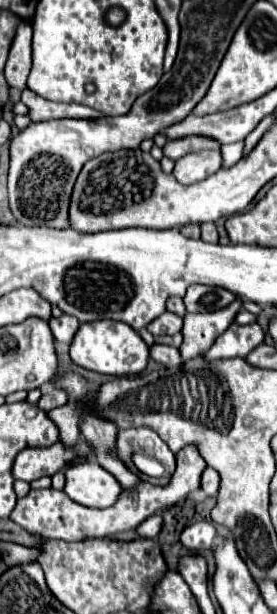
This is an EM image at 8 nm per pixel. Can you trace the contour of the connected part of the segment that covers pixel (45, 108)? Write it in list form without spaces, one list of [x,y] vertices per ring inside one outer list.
[[[23,90],[21,102],[29,108],[29,118],[33,122],[49,120],[49,118],[103,118],[101,112],[83,106],[83,104],[57,104],[43,100],[41,96],[35,96],[31,90]]]

